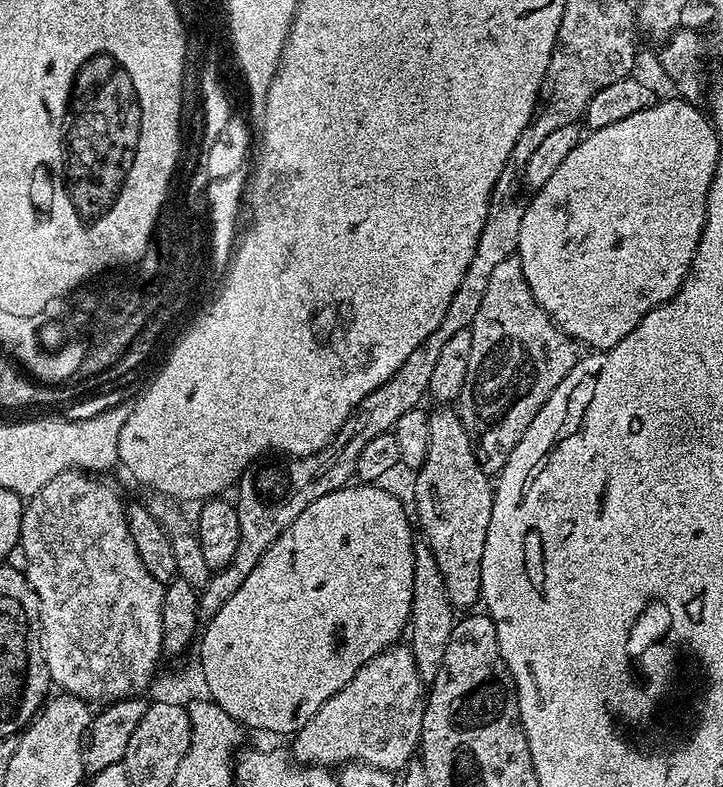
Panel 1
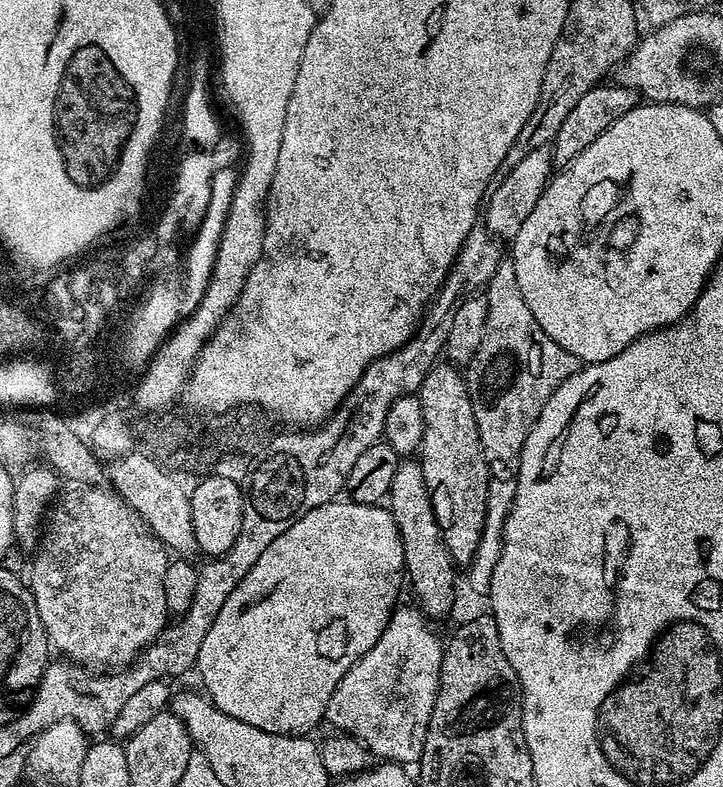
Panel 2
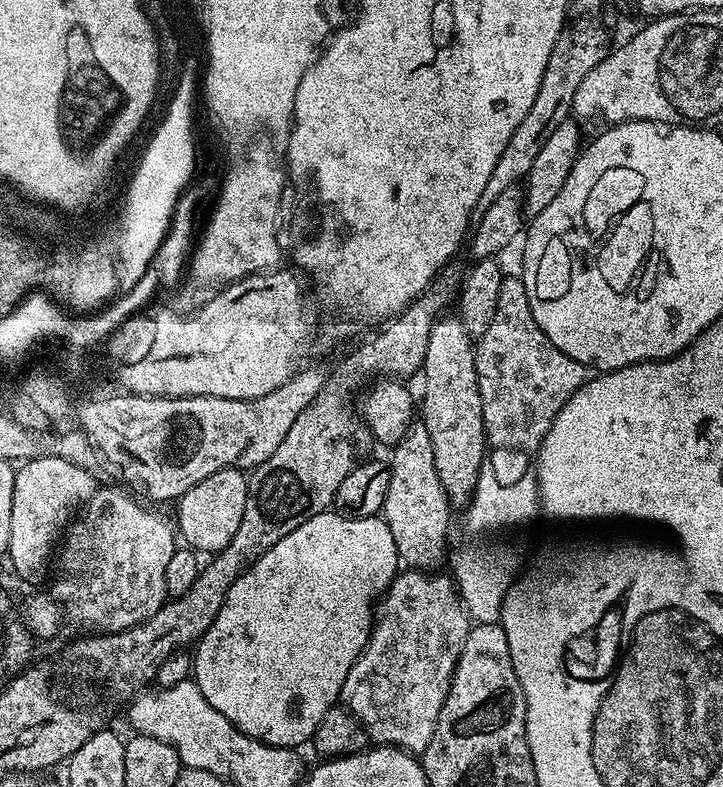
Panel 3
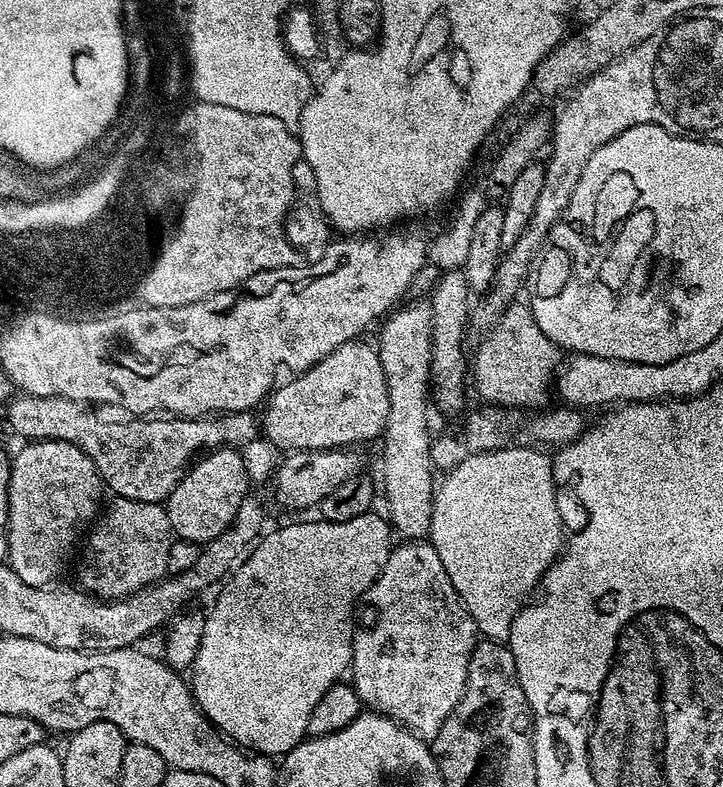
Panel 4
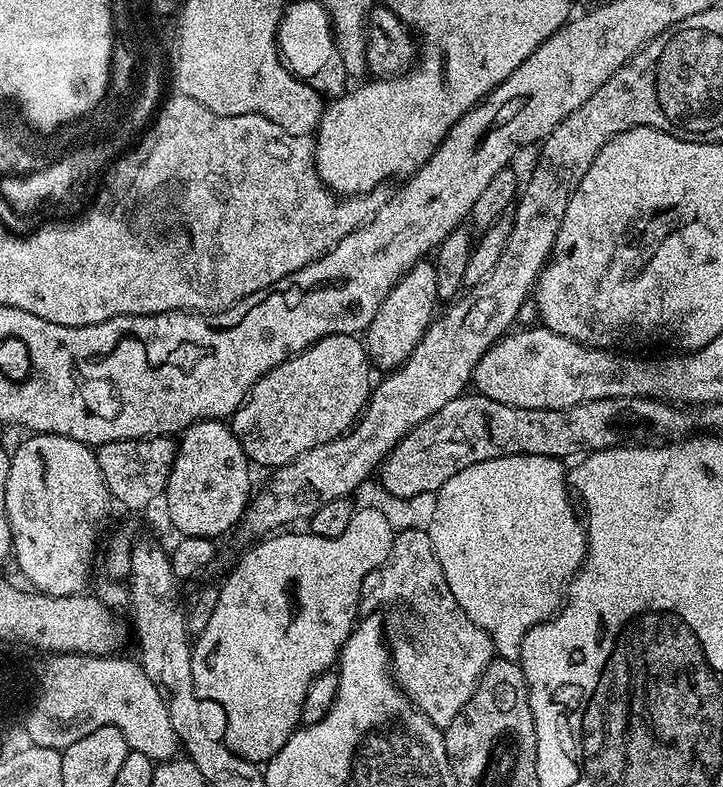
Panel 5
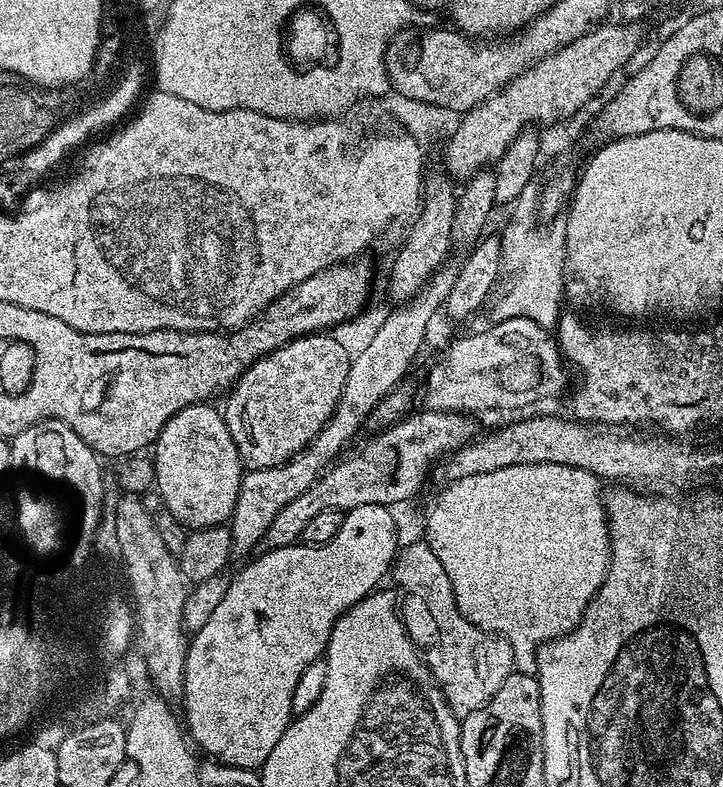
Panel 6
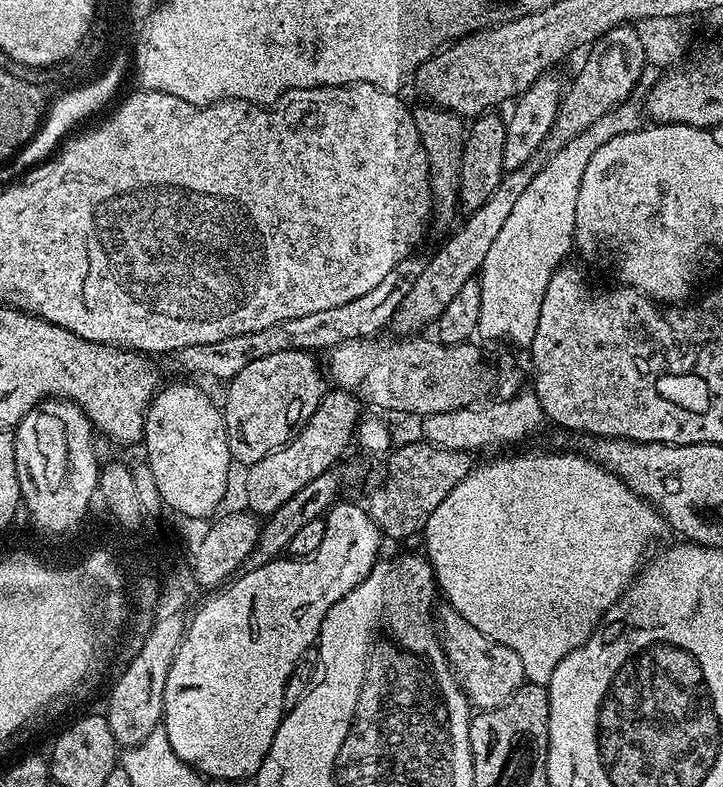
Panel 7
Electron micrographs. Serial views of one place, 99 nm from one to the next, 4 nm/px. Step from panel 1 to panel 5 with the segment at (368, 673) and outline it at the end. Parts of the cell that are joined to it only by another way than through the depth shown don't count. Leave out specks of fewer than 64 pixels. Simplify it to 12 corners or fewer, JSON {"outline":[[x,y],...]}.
{"outline":[[427,531],[362,582],[401,692],[441,730],[492,640],[454,602]]}

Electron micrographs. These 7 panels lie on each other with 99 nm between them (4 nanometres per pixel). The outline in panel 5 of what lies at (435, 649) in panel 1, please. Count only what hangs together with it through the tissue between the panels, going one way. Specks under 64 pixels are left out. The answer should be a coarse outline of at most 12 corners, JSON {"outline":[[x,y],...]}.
{"outline":[[419,260],[378,306],[363,342],[377,369],[405,364],[438,312]]}

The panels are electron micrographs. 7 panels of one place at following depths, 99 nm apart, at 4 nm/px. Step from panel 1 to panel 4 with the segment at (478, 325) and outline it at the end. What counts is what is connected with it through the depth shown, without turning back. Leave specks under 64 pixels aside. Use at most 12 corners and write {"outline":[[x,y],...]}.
{"outline":[[527,303],[470,360],[481,401],[540,410],[562,352]]}

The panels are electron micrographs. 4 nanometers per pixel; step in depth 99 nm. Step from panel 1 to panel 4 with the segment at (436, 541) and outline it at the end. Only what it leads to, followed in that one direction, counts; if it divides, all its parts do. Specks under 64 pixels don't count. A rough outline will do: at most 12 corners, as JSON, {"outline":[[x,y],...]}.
{"outline":[[463,271],[430,293],[434,404],[464,404],[464,327],[470,289]]}

